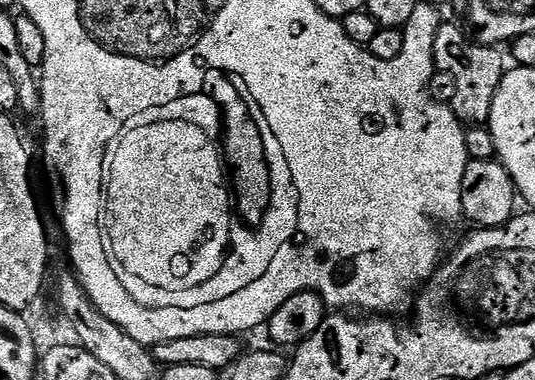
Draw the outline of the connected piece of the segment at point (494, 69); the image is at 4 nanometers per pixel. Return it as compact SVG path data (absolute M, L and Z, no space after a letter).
M440 23L435 43L435 67L440 73L448 72L455 79L449 106L455 111L460 124L483 126L490 121L493 98L505 71L503 56L499 51L495 46L475 43L464 29L462 32L455 24Z

